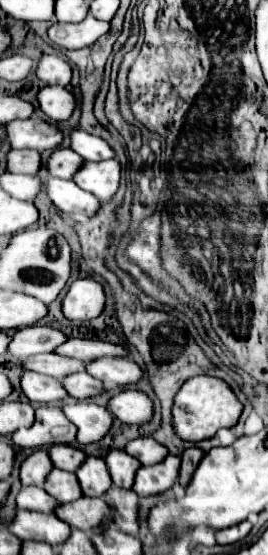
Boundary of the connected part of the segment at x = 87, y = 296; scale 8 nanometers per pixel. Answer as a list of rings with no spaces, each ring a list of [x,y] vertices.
[[[93,278],[77,280],[69,286],[63,300],[63,314],[67,320],[93,320],[105,308],[105,290]]]

